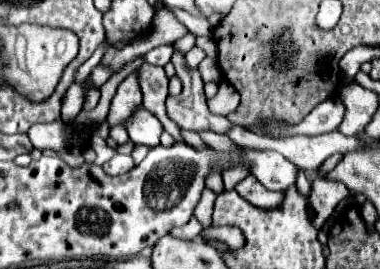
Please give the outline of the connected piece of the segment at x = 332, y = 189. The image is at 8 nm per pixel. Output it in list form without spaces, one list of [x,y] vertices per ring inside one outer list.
[[[316,177],[312,193],[308,197],[308,211],[310,211],[312,225],[316,229],[320,229],[324,225],[324,221],[332,215],[334,207],[344,197],[352,197],[352,191],[344,183],[332,181],[332,179],[318,179]]]

